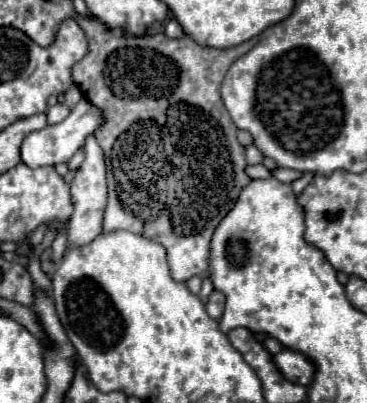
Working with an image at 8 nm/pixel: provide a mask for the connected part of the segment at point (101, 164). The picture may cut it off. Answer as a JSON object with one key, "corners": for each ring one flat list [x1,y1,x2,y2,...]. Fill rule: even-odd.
{"corners":[[93,135,88,136,85,141,85,161,81,163,79,171,75,173,75,179,71,181,71,197,75,211,71,215,67,229,67,251,91,243,101,233,103,211,107,203,107,181,105,181,105,157]]}

